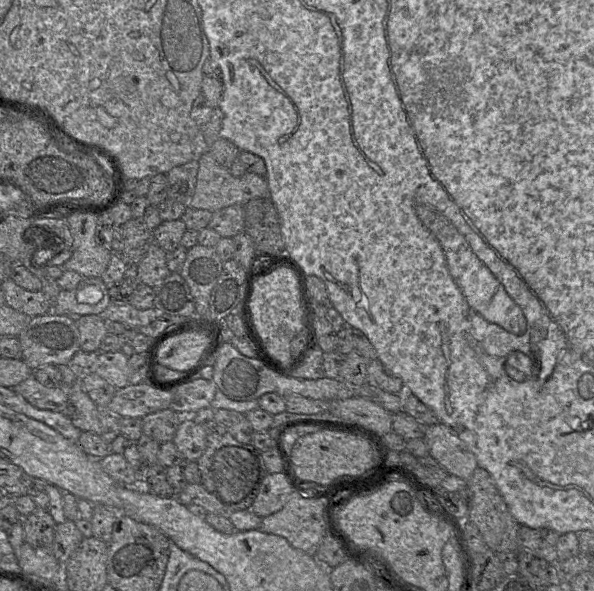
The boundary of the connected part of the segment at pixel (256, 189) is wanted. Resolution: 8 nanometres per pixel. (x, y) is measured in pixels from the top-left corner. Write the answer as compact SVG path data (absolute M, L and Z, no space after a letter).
M209 152L199 158L195 190L188 207L204 209L213 213L234 204L244 205L255 198L269 198L266 177L250 171L246 171L240 177L235 177L230 173L229 168L218 164Z

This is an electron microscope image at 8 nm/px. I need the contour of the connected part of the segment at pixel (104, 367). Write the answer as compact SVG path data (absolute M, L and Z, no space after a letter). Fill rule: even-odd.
M121 351L99 352L92 372L111 383L116 389L129 385L128 359Z

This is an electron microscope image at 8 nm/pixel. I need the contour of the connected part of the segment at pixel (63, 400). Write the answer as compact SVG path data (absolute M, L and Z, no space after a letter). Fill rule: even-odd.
M32 375L13 389L38 409L65 412L67 408L68 394L65 386L46 387Z

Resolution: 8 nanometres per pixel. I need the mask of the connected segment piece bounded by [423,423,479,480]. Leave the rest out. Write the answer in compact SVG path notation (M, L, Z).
M443 423L427 426L423 440L428 447L429 455L448 474L468 480L479 467L475 455L467 445Z

